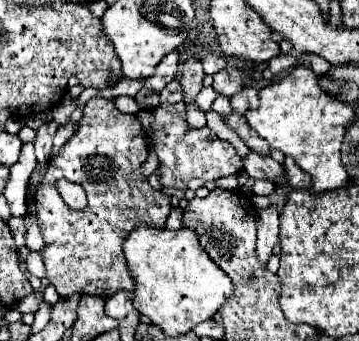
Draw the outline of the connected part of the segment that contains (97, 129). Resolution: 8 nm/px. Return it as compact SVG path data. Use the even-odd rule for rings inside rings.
M93 97L87 101L85 111L81 121L77 123L75 133L67 139L67 143L59 149L57 157L49 161L49 169L45 173L43 183L37 189L35 195L35 205L37 205L37 217L39 217L39 227L45 239L45 249L41 251L45 269L47 269L47 279L51 285L55 285L57 293L61 297L71 297L75 293L79 295L101 295L101 297L111 297L113 293L121 289L133 289L133 279L129 277L125 257L121 253L121 245L125 237L129 235L131 229L135 229L141 223L153 225L153 227L165 227L167 215L171 211L169 197L163 195L161 191L155 191L149 183L147 177L141 173L143 163L149 157L145 137L139 125L139 119L135 115L125 115L121 113L113 101ZM57 179L67 179L73 183L83 185L87 193L87 207L81 211L69 209L65 201L61 199L59 191L55 189Z

